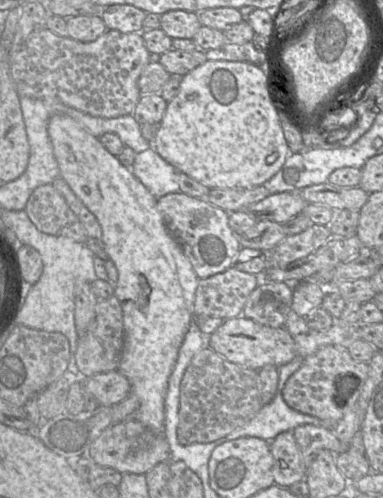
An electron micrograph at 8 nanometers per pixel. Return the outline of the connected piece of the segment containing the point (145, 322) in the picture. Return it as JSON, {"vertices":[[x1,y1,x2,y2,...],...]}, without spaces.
{"vertices":[[67,115,52,116,48,123,48,134,59,165,59,177,67,182,74,194,96,216,102,228,106,251,118,270,114,295,122,307,124,346,117,370,128,379,131,394,140,401,136,420,156,433,164,433,169,377,176,365,183,337,194,320,199,278,181,245,167,229,158,209,158,199,102,145,99,138]]}

